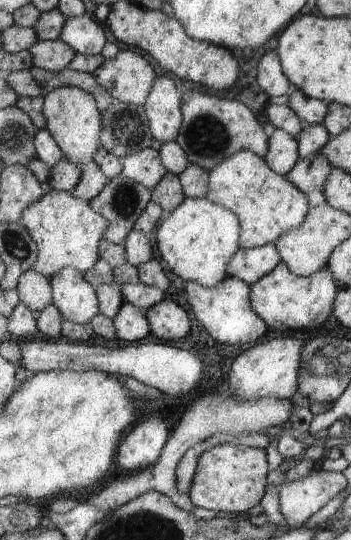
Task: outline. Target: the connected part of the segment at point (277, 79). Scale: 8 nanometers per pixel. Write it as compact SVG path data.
M276 51L267 52L260 58L255 76L258 86L268 97L280 98L290 88L290 82L286 78L284 70L282 70Z

